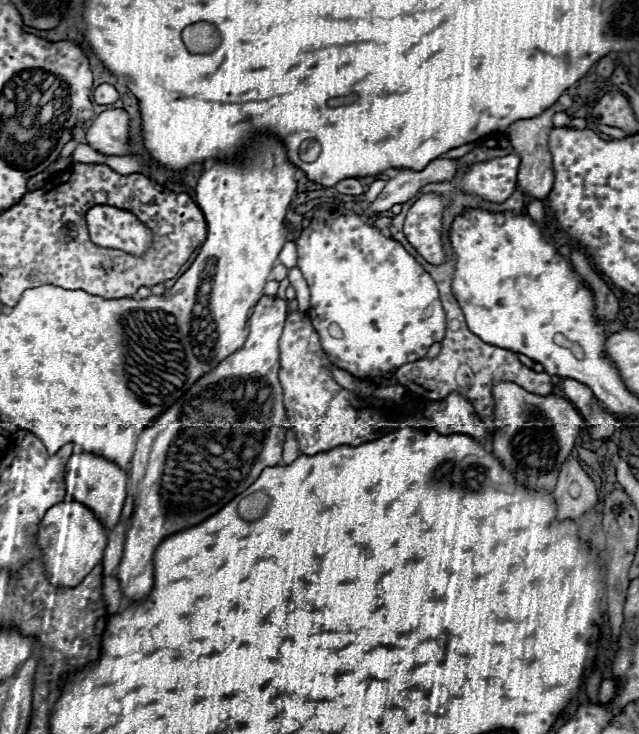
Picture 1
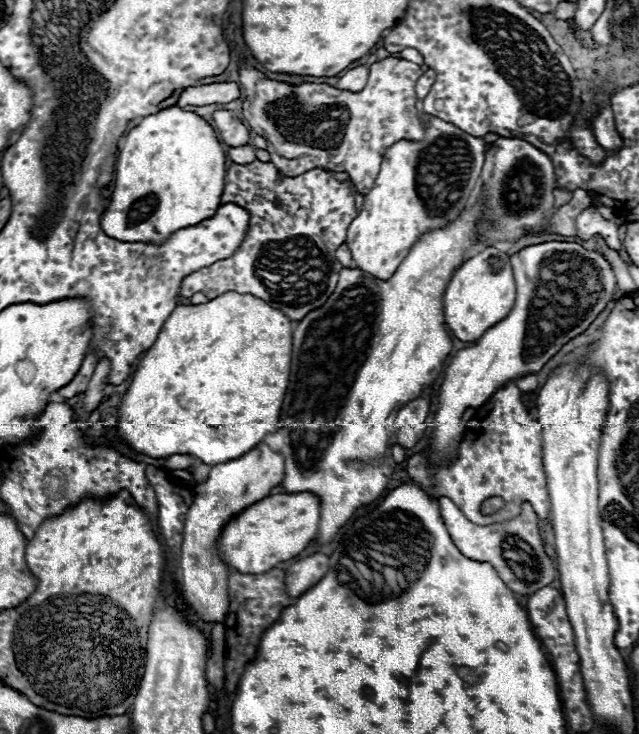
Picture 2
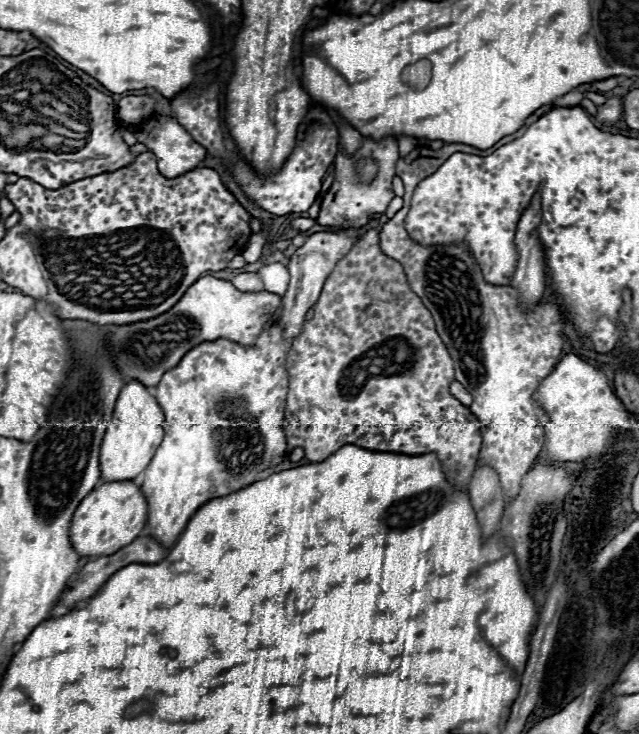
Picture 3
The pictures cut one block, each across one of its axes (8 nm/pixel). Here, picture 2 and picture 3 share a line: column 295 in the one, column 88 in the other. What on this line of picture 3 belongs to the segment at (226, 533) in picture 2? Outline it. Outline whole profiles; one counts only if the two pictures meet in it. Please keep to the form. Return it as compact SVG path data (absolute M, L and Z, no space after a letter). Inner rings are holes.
M132 480L128 482L104 482L100 488L94 488L76 508L74 518L70 522L70 542L72 548L80 556L102 556L102 552L118 552L122 544L130 544L130 540L136 540L146 524L146 500L142 496L142 490L136 488Z

